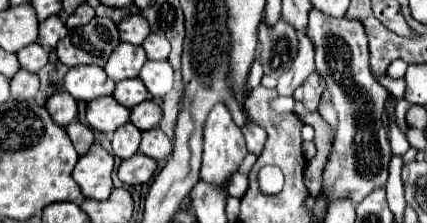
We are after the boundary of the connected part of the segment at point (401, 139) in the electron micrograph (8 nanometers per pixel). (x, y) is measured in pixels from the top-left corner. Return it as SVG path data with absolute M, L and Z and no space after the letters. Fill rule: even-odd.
M390 116L390 148L392 148L392 156L404 156L406 150L410 148L406 136L398 130L394 116Z

